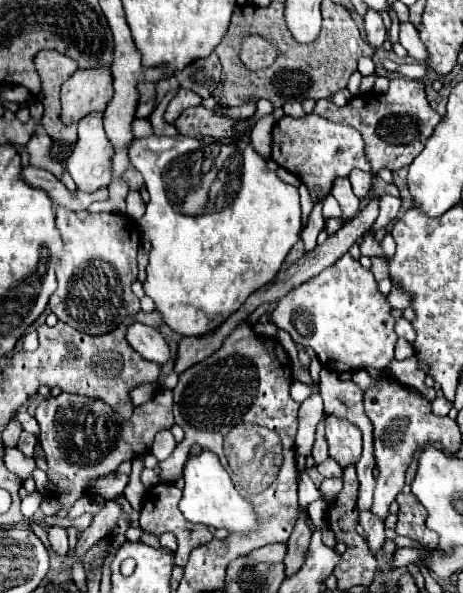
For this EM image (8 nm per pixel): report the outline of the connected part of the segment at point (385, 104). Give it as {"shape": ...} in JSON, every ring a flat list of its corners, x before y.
{"shape":[[392,78,390,90,386,94,368,92,362,96,354,96,348,104,340,108,330,100,318,100,314,112,332,122,356,128,366,142,366,156,374,172,382,168,400,170,404,166,410,166,412,160,424,150,426,140,432,136,434,128,442,120,442,116,430,108,424,94,424,84,420,80,408,78]]}

